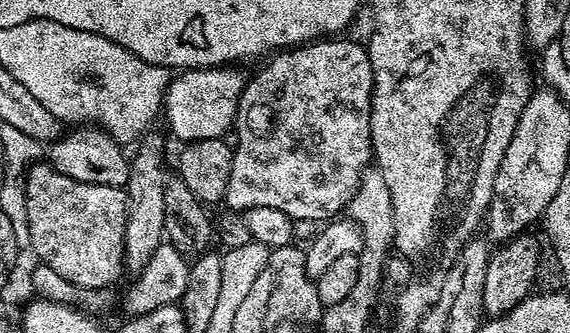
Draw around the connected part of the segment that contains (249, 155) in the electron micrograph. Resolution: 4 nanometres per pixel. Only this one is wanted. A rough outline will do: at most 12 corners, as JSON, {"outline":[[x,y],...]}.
{"outline":[[367,46],[244,84],[226,208],[330,222],[373,161]]}

